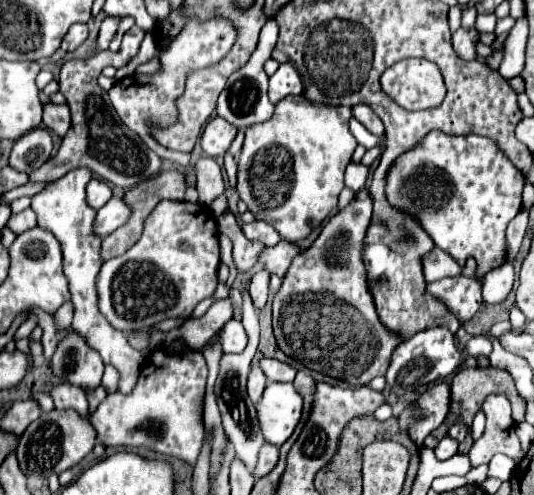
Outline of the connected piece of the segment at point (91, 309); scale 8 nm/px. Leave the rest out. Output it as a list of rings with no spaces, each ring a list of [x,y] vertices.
[[[87,168],[71,170],[63,178],[49,184],[43,192],[35,194],[33,202],[31,202],[31,208],[37,214],[37,224],[41,228],[49,230],[61,244],[63,274],[67,276],[71,302],[75,304],[75,316],[73,316],[71,328],[75,332],[79,332],[87,340],[87,344],[99,352],[99,356],[103,358],[105,364],[111,364],[111,366],[115,366],[119,370],[119,374],[121,374],[119,392],[129,394],[133,390],[133,386],[137,384],[137,376],[139,376],[139,372],[143,368],[143,356],[141,356],[139,350],[135,350],[127,342],[125,332],[115,330],[105,320],[105,316],[99,312],[99,306],[97,306],[99,298],[97,298],[95,280],[97,280],[97,274],[99,274],[101,264],[103,264],[101,256],[99,256],[103,238],[93,234],[95,210],[89,208],[89,204],[85,202],[85,186],[87,186],[89,180],[91,180],[91,170],[87,170]]]

